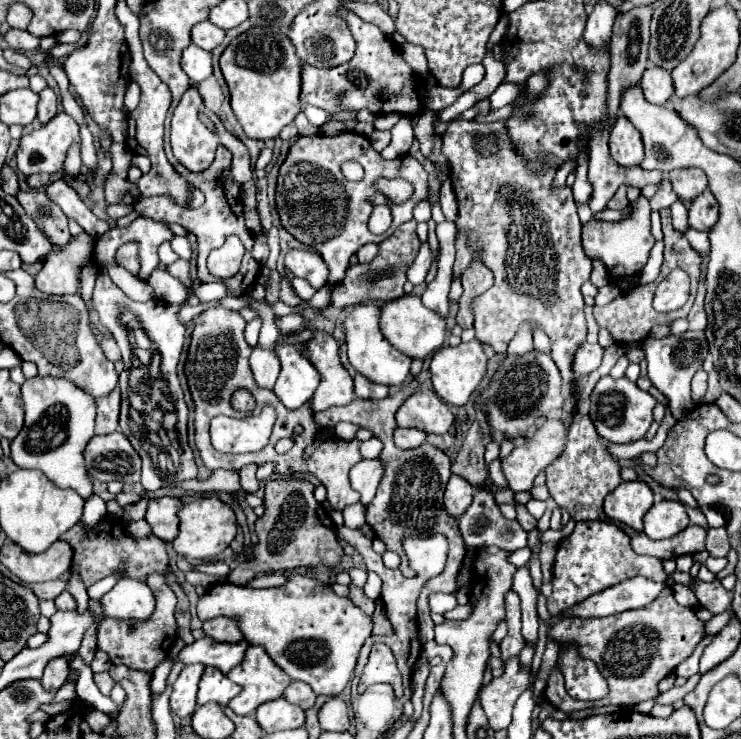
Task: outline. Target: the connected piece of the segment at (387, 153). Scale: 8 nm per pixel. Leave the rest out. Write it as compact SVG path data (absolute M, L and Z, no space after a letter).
M400 120L398 124L394 124L390 128L390 132L392 132L392 142L386 150L380 152L384 156L384 160L394 160L398 156L404 156L410 150L410 144L412 144L412 138L414 138L410 120Z

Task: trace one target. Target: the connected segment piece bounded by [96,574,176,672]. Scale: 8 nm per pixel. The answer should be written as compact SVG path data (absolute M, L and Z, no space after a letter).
M160 574L148 576L146 584L150 586L150 590L152 590L152 594L156 598L156 610L154 610L152 618L146 620L146 622L104 620L98 626L98 632L96 632L96 646L98 646L98 650L104 650L110 656L112 664L124 664L128 668L152 672L168 656L168 650L176 640L176 620L174 620L176 596L166 586L164 576L160 576Z

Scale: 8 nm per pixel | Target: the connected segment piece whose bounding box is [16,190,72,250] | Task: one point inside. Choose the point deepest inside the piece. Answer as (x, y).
(49, 216)

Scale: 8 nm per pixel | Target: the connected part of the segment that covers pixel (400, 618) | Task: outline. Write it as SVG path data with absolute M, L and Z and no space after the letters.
M342 526L342 528L338 528L338 538L344 538L348 544L352 544L352 546L362 554L362 558L364 558L364 562L366 562L366 568L372 570L372 572L376 572L376 574L382 578L382 582L384 582L384 584L382 584L382 594L380 594L380 598L382 598L384 610L386 610L386 614L388 614L388 618L390 618L390 622L392 622L392 626L394 626L394 630L396 630L394 636L384 638L384 644L394 652L394 656L396 656L396 660L398 660L398 664L400 664L400 670L402 670L402 676L404 676L404 688L406 688L406 690L404 690L402 702L398 700L398 704L404 704L406 700L410 700L410 676L412 676L414 664L416 664L416 660L418 660L418 656L420 656L420 648L422 648L422 644L420 644L420 640L418 640L418 626L416 626L416 600L418 600L420 588L422 588L430 578L436 576L418 576L417 572L416 577L406 578L400 570L388 570L388 568L384 566L384 562L382 562L382 556L378 556L378 554L372 550L372 540L366 538L360 530L350 530L350 528Z

